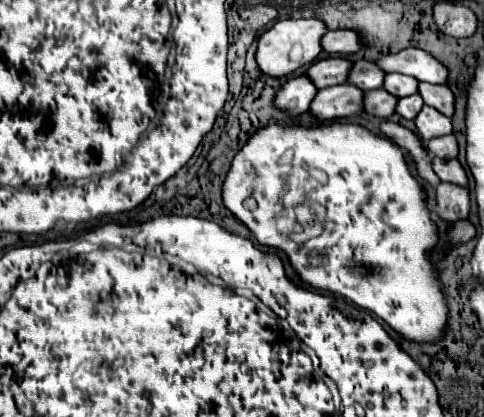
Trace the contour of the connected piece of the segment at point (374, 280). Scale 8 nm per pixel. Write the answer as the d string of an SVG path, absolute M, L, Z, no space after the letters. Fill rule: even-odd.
M271 121L265 129L259 129L257 133L253 133L251 139L247 141L247 145L235 155L233 165L229 169L229 175L223 183L223 203L243 225L247 225L251 229L251 233L255 235L255 241L259 245L271 245L271 247L283 249L289 255L293 269L313 289L323 289L323 291L329 291L329 293L351 299L361 309L373 311L377 317L387 321L399 335L403 335L409 341L429 341L429 343L433 343L433 341L443 337L443 329L447 325L445 289L441 287L441 281L437 279L435 263L431 263L431 259L427 255L433 249L433 245L439 241L439 233L437 233L437 225L431 221L431 213L427 211L425 191L423 191L421 183L417 181L417 177L411 173L411 167L407 165L407 161L403 159L403 151L399 147L395 147L395 143L387 141L385 137L377 137L377 135L369 133L367 129L361 129L359 125L335 123L335 125L321 125L321 127L315 127L315 129L305 129L305 127L299 127L295 121L285 121L285 123ZM305 203L309 205L311 211L315 209L315 205L323 205L327 209L327 227L325 227L323 235L309 239L305 245L295 245L293 239L289 237L289 233L291 231L303 231L301 225L297 223L295 207L305 205Z

